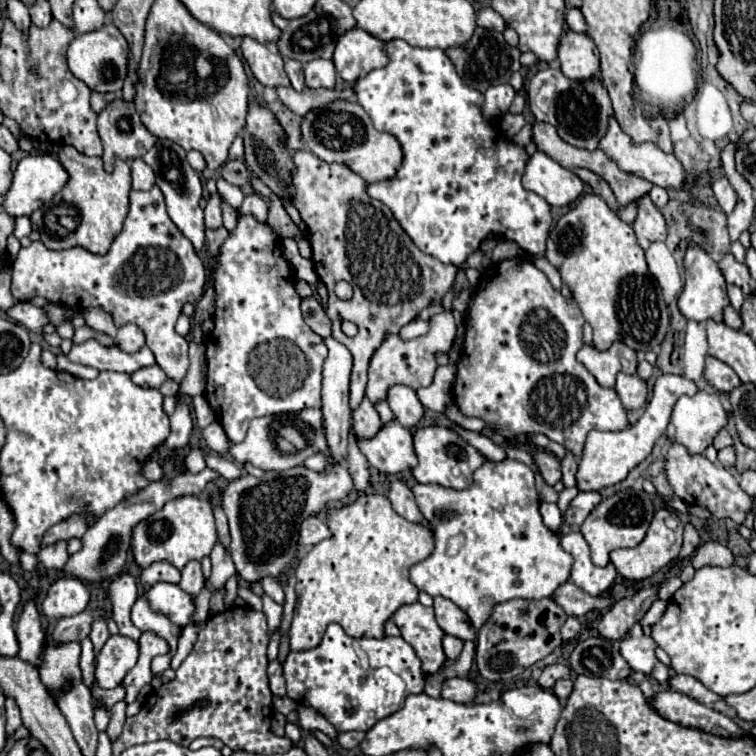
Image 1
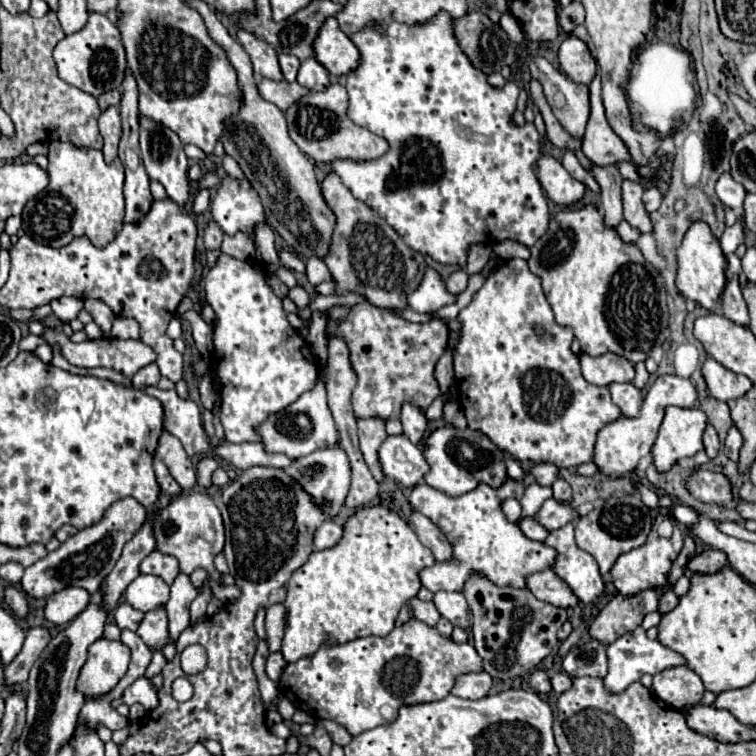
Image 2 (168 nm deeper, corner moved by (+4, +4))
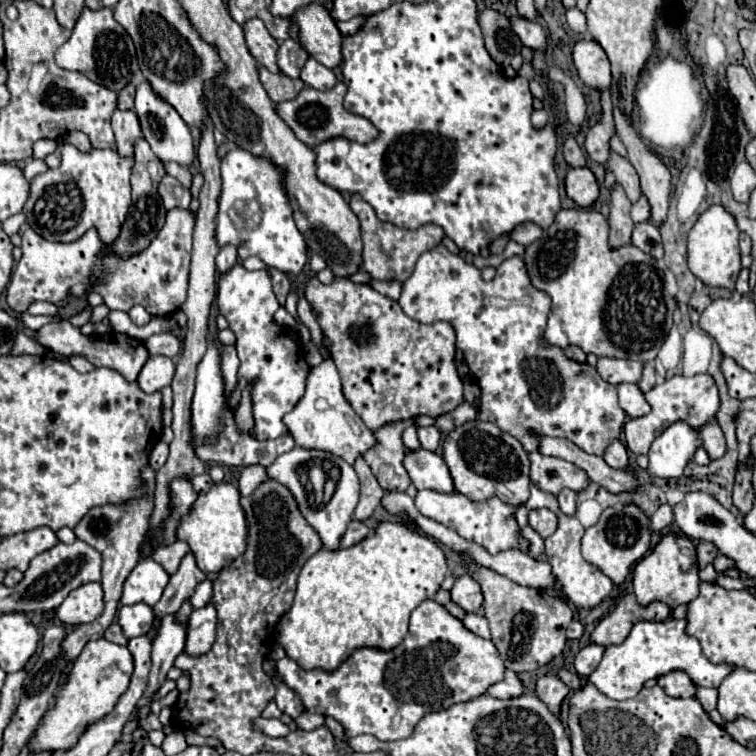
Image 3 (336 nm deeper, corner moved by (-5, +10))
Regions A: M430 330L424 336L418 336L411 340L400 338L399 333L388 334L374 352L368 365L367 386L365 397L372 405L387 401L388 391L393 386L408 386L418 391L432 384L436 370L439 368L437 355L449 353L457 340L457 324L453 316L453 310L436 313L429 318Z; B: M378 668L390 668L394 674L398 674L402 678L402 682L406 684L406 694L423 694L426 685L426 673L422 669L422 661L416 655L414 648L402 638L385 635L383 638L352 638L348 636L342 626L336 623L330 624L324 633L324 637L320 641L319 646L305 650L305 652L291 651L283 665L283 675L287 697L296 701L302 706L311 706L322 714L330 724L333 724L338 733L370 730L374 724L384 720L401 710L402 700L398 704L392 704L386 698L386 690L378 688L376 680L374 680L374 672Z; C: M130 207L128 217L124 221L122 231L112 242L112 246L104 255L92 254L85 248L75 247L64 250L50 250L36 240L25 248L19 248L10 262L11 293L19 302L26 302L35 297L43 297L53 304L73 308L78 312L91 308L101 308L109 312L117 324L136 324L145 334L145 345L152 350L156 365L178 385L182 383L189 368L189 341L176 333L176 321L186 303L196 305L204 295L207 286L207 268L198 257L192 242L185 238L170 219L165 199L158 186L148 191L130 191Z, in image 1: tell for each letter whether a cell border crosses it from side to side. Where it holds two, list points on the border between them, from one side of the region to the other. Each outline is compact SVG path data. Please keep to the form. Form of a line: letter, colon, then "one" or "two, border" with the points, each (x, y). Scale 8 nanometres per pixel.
A: one
B: one
C: one

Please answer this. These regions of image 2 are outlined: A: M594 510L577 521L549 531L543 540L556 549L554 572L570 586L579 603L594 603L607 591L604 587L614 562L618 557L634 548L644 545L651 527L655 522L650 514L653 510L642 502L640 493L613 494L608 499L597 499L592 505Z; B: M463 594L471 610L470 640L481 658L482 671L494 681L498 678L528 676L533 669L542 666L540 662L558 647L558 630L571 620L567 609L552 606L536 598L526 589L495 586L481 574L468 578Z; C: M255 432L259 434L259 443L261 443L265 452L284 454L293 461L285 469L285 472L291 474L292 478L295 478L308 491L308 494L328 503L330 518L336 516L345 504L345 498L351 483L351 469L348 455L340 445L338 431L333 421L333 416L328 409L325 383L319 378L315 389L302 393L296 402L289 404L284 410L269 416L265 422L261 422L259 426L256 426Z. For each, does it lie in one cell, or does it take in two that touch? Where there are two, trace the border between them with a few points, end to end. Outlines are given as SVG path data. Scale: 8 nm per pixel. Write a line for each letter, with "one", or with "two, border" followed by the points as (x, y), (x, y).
A: two, border (574, 522), (575, 542), (592, 556), (599, 572), (604, 577)
B: one
C: two, border (338, 440), (333, 445), (317, 448), (293, 461)

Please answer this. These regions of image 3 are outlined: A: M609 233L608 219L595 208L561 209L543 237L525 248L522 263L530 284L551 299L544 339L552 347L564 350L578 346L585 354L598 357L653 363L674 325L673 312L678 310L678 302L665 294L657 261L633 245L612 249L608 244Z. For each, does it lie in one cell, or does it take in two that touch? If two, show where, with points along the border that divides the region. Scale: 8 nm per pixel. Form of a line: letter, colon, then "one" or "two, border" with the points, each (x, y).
A: one

